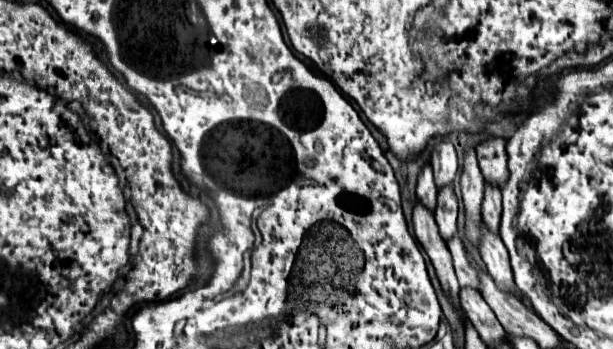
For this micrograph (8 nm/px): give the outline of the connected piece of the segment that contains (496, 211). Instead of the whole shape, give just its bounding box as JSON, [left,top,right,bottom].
[482,185,502,235]

